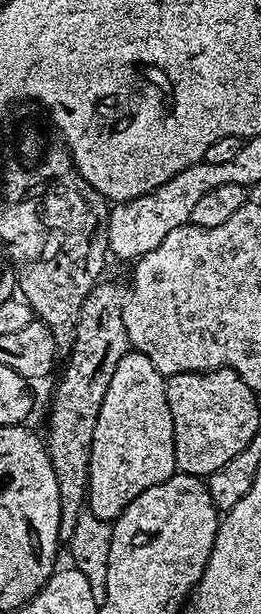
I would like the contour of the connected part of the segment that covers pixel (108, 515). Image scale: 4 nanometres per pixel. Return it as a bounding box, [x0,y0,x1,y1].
[88,351,178,523]

